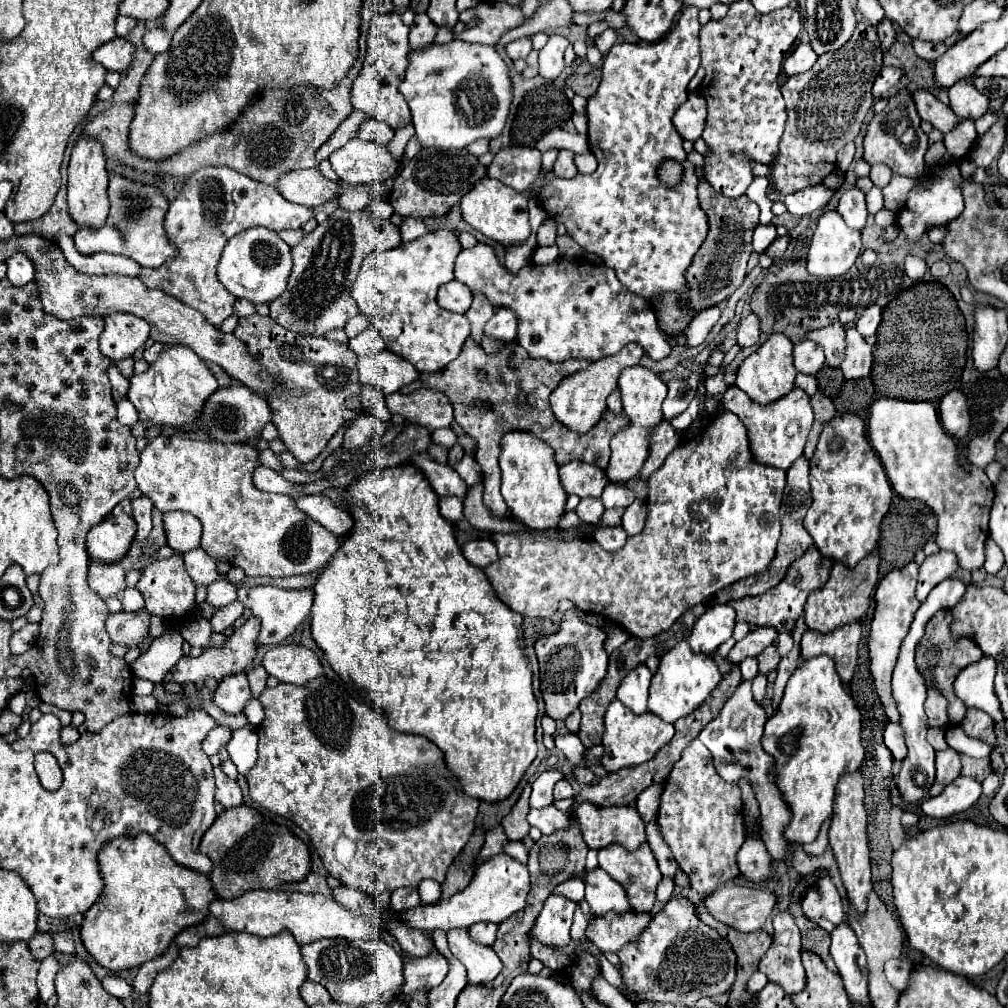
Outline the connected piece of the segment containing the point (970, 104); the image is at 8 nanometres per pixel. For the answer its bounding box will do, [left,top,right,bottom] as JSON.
[948,80,988,120]

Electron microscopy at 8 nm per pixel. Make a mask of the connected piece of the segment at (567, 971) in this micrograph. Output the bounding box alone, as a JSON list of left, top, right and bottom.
[530,936,602,998]

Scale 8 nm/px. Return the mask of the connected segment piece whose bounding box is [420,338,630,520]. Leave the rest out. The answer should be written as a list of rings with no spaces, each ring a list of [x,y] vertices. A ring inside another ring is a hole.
[[[472,338],[466,340],[462,352],[456,360],[452,360],[442,372],[422,372],[420,380],[426,388],[444,392],[450,398],[450,404],[456,410],[456,422],[464,428],[464,432],[476,440],[476,462],[482,468],[484,474],[484,506],[500,518],[508,518],[508,508],[504,504],[504,498],[500,494],[500,468],[498,468],[498,456],[502,452],[502,436],[508,432],[528,432],[538,436],[542,442],[546,442],[554,450],[556,464],[568,464],[572,460],[582,460],[588,464],[594,464],[602,470],[608,468],[610,458],[610,440],[612,436],[630,426],[630,420],[624,416],[624,412],[604,412],[602,414],[602,426],[594,426],[584,434],[568,430],[564,424],[560,424],[552,410],[550,410],[550,394],[554,386],[560,384],[562,378],[570,376],[576,370],[588,368],[588,360],[566,360],[562,364],[554,364],[548,360],[532,360],[526,356],[526,352],[520,348],[520,344],[514,340],[506,344],[506,350],[500,354],[488,356],[484,350],[480,350]],[[472,400],[488,400],[492,404],[490,412],[476,412],[470,408]]]

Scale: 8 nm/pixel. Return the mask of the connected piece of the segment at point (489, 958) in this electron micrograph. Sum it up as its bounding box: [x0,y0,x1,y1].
[448,930,500,984]

